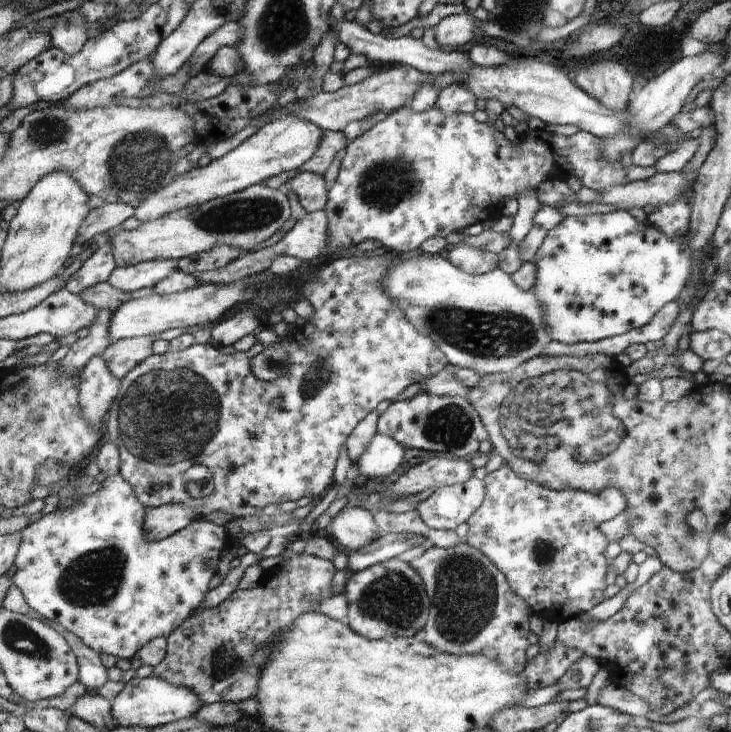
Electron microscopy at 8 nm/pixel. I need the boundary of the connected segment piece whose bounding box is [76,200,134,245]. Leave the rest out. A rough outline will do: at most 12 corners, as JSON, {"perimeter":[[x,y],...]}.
{"perimeter":[[108,201],[79,226],[76,244],[122,226],[133,206]]}

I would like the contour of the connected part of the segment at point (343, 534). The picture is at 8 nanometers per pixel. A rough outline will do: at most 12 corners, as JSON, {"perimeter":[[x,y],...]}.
{"perimeter":[[352,502],[327,527],[346,552],[371,545],[373,512]]}

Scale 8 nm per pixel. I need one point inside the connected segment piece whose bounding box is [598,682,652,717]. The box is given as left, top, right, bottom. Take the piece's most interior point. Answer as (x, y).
(619, 698)

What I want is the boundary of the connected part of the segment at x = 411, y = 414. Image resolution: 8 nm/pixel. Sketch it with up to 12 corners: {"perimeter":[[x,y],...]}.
{"perimeter":[[460,396],[392,403],[377,430],[404,449],[478,452],[479,411]]}

